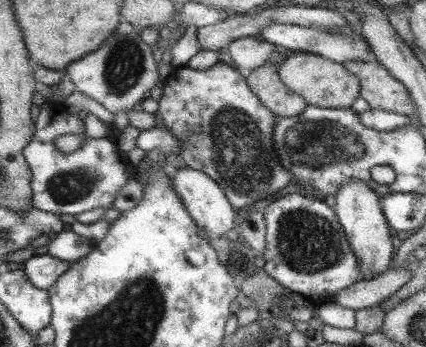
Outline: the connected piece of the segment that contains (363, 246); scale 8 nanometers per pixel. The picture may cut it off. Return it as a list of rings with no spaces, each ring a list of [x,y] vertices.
[[[354,177],[344,181],[334,196],[332,207],[337,214],[339,223],[345,230],[355,257],[358,258],[358,268],[363,272],[364,280],[386,271],[393,258],[394,246],[390,235],[390,226],[381,209],[380,202],[380,196],[364,181]]]

